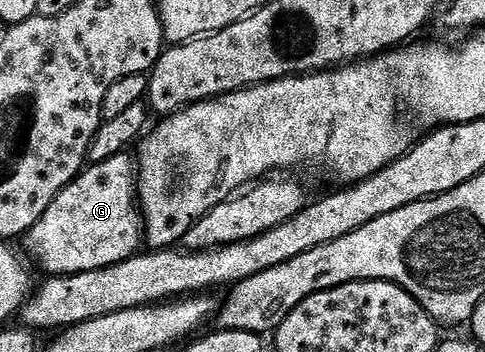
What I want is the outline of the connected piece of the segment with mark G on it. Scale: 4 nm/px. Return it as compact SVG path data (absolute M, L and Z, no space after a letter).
M128 152L82 169L67 188L59 191L51 207L47 207L45 214L24 234L25 247L33 255L32 264L37 264L45 275L65 277L69 273L111 267L134 256L143 245L143 217L139 212L136 179L137 163Z

